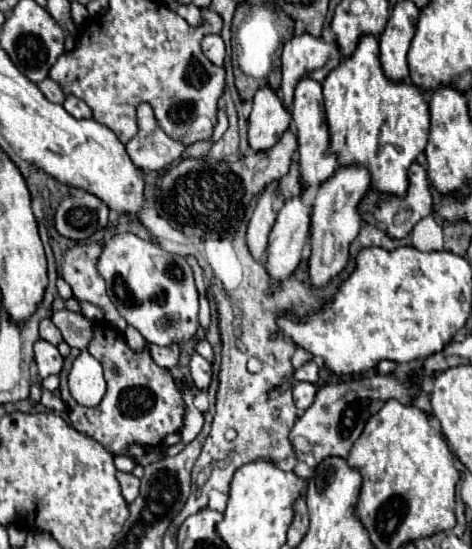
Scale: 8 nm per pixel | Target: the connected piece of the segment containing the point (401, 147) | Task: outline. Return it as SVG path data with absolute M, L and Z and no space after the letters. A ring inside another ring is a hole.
M367 35L361 39L359 47L349 59L343 59L323 81L323 97L325 97L325 115L329 125L329 153L337 155L341 163L361 163L361 167L369 167L371 173L371 189L383 191L387 195L403 197L407 191L407 169L417 159L417 155L427 145L429 135L429 105L423 93L413 83L391 83L381 69L379 63L379 39Z

